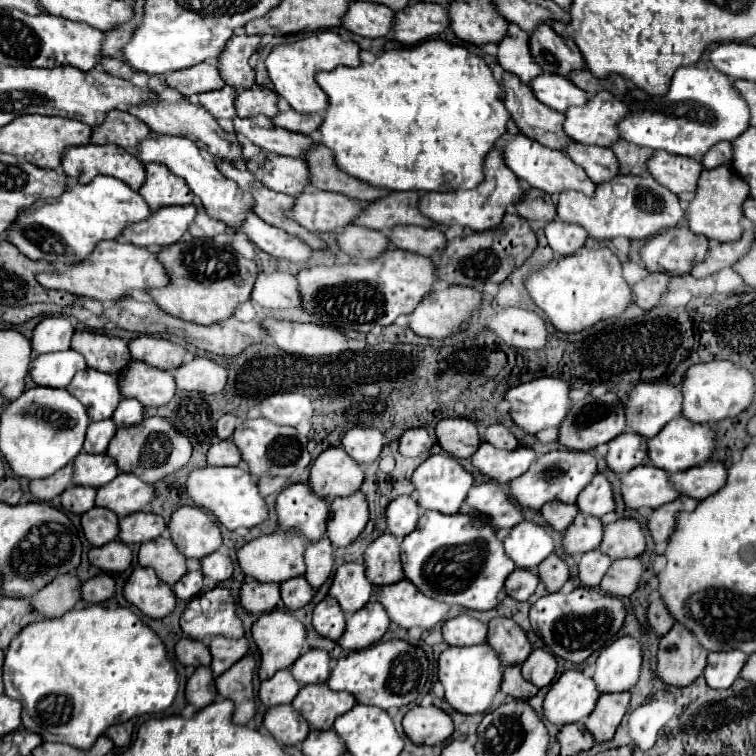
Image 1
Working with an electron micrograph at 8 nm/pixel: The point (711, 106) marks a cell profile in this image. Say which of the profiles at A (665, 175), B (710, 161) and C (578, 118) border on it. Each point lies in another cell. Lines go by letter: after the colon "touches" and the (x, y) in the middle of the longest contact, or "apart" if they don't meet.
A: touches (677, 154)
B: touches (713, 145)
C: touches (621, 118)

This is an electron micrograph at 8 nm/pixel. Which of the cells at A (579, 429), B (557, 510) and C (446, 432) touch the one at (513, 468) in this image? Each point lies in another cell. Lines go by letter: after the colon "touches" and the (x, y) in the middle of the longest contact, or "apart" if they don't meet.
A: apart
B: apart
C: touches (476, 450)

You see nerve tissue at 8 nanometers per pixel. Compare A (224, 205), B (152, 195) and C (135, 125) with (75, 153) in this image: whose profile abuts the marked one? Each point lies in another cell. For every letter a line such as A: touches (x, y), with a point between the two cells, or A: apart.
A: touches (136, 158)
B: touches (144, 178)
C: touches (110, 143)

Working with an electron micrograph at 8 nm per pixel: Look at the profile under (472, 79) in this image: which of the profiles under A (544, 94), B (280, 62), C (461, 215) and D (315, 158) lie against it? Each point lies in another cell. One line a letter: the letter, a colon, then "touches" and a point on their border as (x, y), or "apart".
A: apart
B: touches (329, 70)
C: touches (483, 166)
D: touches (348, 173)

